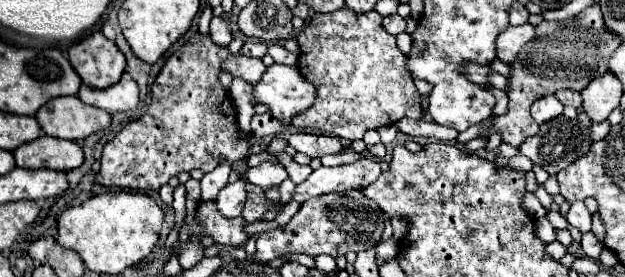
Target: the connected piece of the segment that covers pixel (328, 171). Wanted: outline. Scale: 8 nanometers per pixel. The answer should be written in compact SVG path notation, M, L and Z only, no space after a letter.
M360 158L352 164L340 164L332 168L320 166L314 170L308 180L296 186L294 200L306 202L308 198L330 194L330 192L344 192L344 190L362 190L370 186L382 174L380 166L368 158Z

